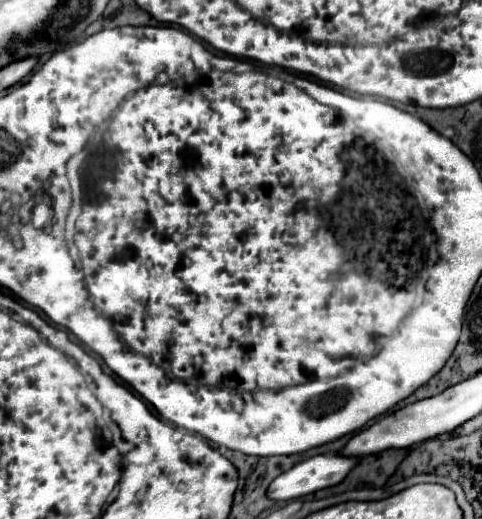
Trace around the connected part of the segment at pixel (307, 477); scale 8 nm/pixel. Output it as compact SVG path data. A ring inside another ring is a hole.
M340 453L314 455L278 475L268 487L268 497L276 503L286 503L324 487L338 485L356 467L356 463L358 457L346 457Z

